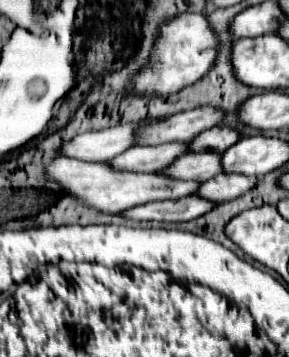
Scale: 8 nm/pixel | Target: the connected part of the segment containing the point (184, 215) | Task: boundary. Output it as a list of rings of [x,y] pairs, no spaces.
[[[185,196],[177,200],[159,200],[141,204],[129,210],[119,212],[119,216],[127,220],[155,220],[155,222],[187,222],[193,218],[199,218],[201,214],[209,212],[213,204],[209,200],[197,198],[197,196]]]

